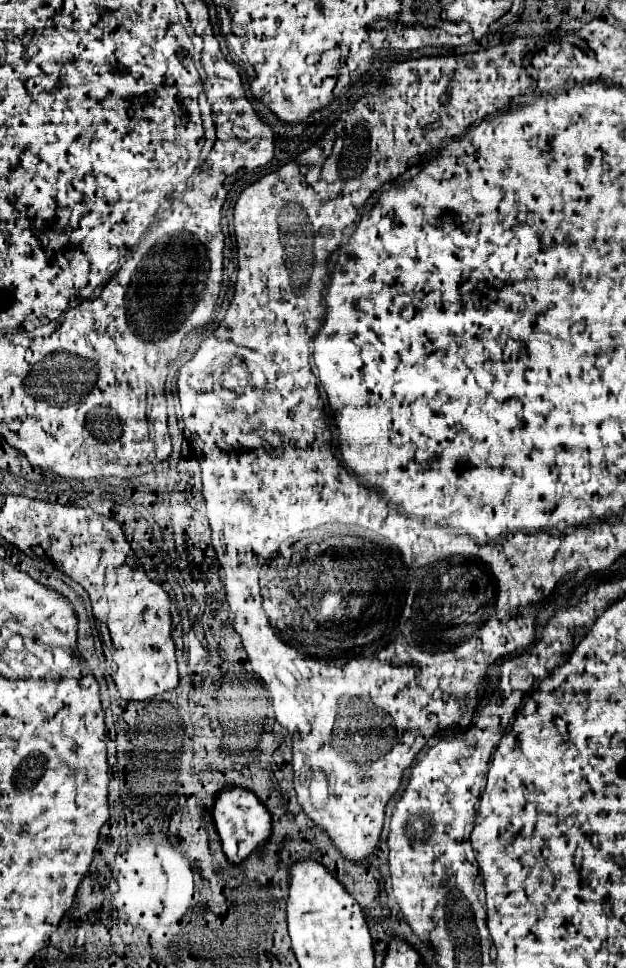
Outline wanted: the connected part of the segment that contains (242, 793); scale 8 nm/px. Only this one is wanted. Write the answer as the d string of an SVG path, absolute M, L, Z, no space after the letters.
M232 785L224 787L214 799L212 815L214 815L218 835L222 839L222 847L226 851L226 857L230 857L230 861L240 863L252 851L260 849L266 843L266 839L270 837L270 813L268 813L268 809L252 791L248 791L244 787L232 787Z

